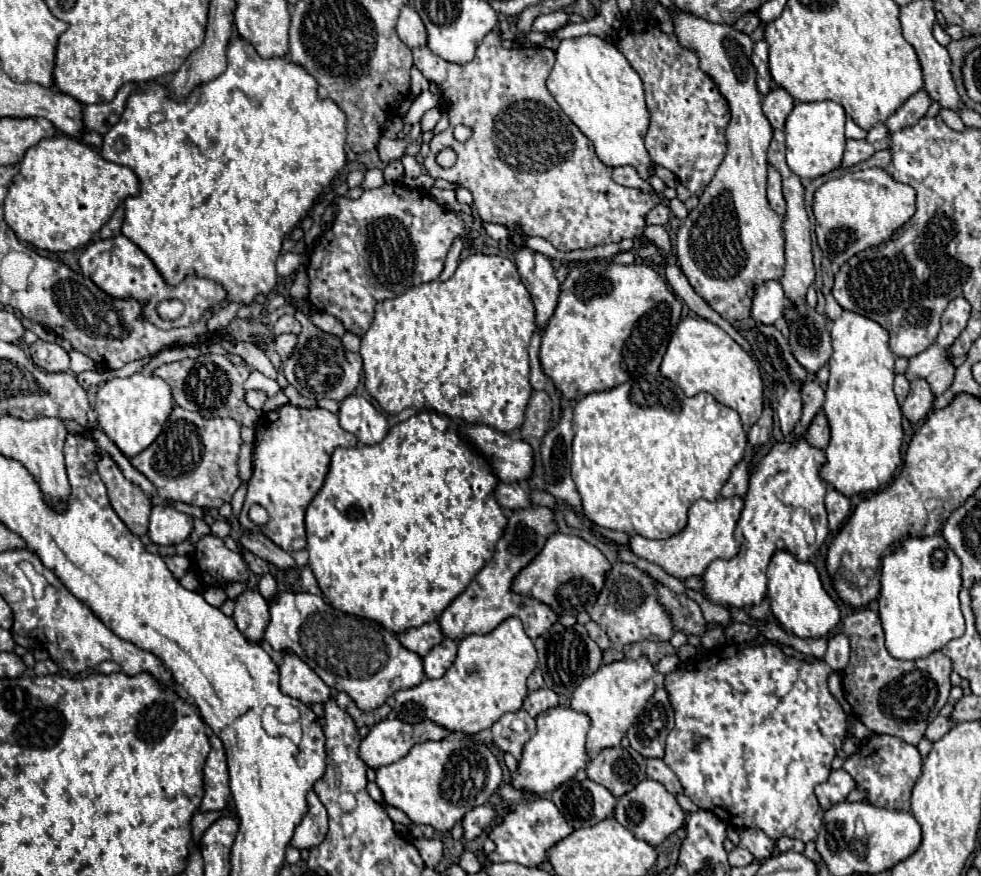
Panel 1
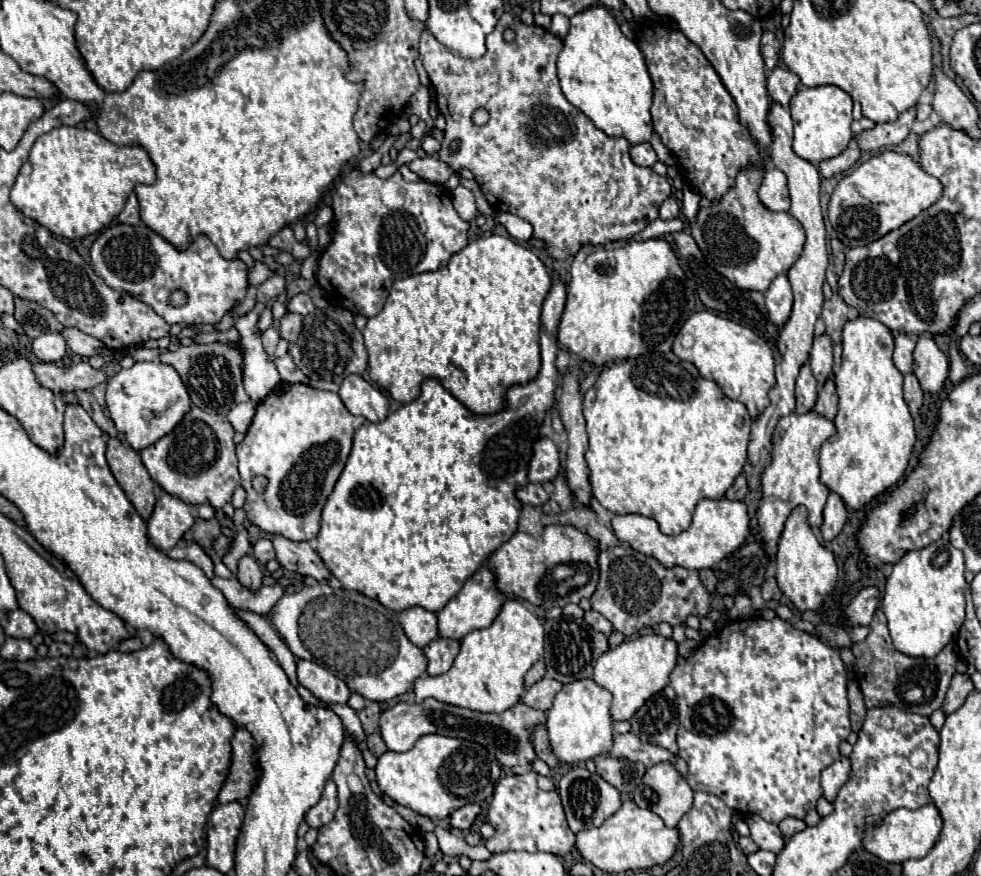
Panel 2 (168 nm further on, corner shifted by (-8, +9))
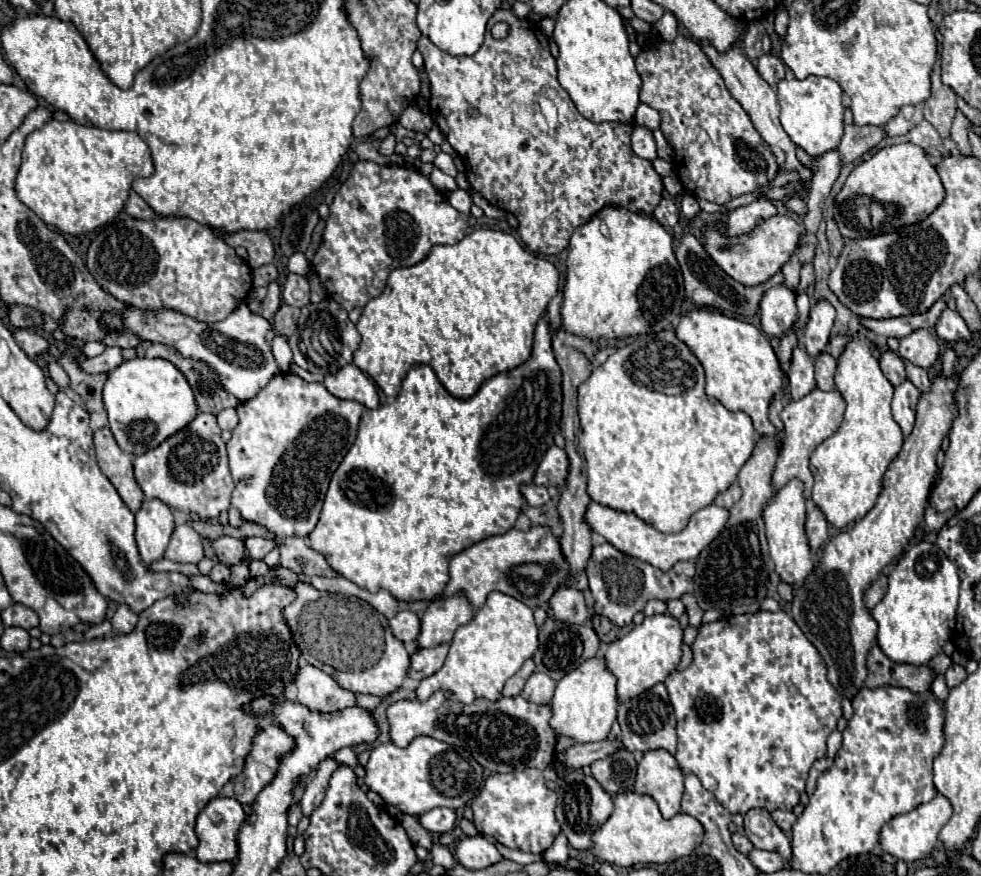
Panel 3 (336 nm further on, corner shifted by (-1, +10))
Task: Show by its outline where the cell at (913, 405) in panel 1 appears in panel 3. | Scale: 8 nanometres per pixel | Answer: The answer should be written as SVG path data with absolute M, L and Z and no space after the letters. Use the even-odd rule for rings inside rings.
M918 328L912 334L904 336L898 344L898 354L916 366L932 368L938 358L938 344L932 330Z

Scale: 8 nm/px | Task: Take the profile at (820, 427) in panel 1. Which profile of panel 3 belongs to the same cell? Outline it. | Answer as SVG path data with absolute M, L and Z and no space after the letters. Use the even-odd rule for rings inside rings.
M820 352L814 362L816 368L816 384L820 390L832 390L834 388L834 372L836 372L836 358L832 358L828 352Z

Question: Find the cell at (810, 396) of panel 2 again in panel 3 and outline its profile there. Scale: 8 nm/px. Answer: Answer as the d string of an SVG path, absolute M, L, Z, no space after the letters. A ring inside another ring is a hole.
M796 346L792 350L792 360L790 360L790 370L788 370L788 392L792 400L804 398L810 394L810 390L816 388L814 380L814 364L806 350L802 346Z

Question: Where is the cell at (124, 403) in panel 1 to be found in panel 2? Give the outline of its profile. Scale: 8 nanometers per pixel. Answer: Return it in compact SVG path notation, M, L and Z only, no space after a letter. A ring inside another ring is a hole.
M137 361L133 367L121 369L115 377L111 377L107 381L105 401L115 427L123 433L135 451L141 451L167 435L191 407L191 399L177 371L171 365L153 361Z

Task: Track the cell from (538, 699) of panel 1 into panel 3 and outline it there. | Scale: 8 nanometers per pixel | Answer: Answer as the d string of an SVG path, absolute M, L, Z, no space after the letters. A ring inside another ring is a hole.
M534 672L522 690L522 698L534 704L548 704L554 696L554 688L556 688L556 682L550 676L542 672Z

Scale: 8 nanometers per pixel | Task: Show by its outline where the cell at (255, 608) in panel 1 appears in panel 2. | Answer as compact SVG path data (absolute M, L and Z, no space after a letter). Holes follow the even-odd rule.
M243 557L239 561L237 579L249 591L259 591L263 587L263 571L261 571L261 565L255 559L251 559L251 557Z

